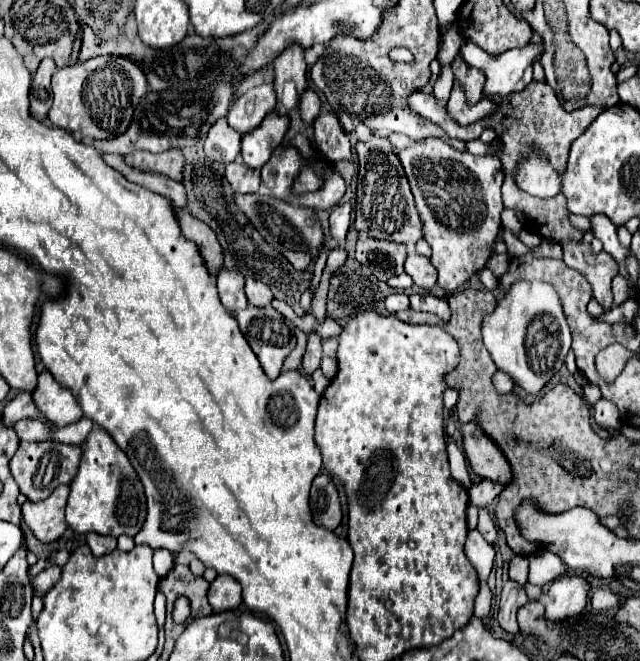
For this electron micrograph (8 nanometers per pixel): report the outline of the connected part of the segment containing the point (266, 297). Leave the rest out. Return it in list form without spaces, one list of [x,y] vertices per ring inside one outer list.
[[[247,275],[245,277],[244,289],[250,305],[256,305],[256,307],[270,305],[270,301],[272,301],[272,291],[270,291],[270,287],[268,287],[266,283],[262,283],[260,279],[252,275]]]

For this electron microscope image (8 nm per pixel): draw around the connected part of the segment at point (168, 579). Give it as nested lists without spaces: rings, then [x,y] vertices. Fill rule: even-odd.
[[[176,563],[172,573],[166,575],[160,581],[162,589],[172,589],[172,591],[164,591],[166,595],[166,603],[174,603],[176,597],[184,595],[190,601],[190,615],[192,617],[202,617],[202,615],[210,615],[212,607],[206,599],[208,593],[208,583],[202,577],[194,577],[188,569],[188,565],[180,565]]]

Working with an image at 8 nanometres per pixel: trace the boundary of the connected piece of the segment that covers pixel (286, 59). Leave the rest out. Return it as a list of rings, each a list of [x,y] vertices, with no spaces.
[[[298,45],[288,47],[276,61],[274,61],[274,91],[282,93],[282,87],[286,81],[296,81],[298,91],[306,91],[306,63],[304,63],[304,49]]]

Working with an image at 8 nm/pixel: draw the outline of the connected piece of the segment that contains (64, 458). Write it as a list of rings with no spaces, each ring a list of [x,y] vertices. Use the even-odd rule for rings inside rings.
[[[22,441],[16,455],[10,461],[10,469],[20,487],[20,493],[26,495],[28,501],[42,501],[50,497],[58,485],[68,485],[74,479],[80,457],[82,457],[82,447],[78,445],[64,445],[52,441],[42,441],[42,443]]]

